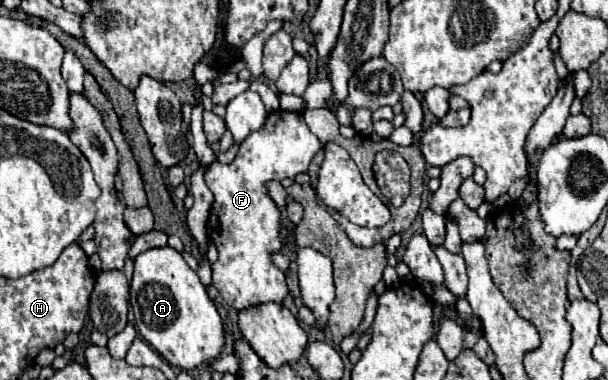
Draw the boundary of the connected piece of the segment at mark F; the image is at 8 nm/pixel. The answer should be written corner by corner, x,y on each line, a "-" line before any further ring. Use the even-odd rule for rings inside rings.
276,110
268,116
264,126
256,132
252,132
242,144
236,154
236,158
230,164
222,164
220,160
214,160
212,166
206,170
206,184
214,194
214,204
210,208
210,218
208,218
208,238
214,242
218,248
218,260
212,264
212,284
224,298
228,306
234,310
242,312
250,306
266,304
266,302
278,302
282,304
284,298
288,296
288,286
286,286
286,276
282,270
278,270
272,262
272,254
282,252
284,248
284,226
282,226
282,214
274,200
268,196
268,182
270,180
284,180
292,178
300,172
306,172
312,158
320,152
322,142
308,130
304,118
300,112
284,112

